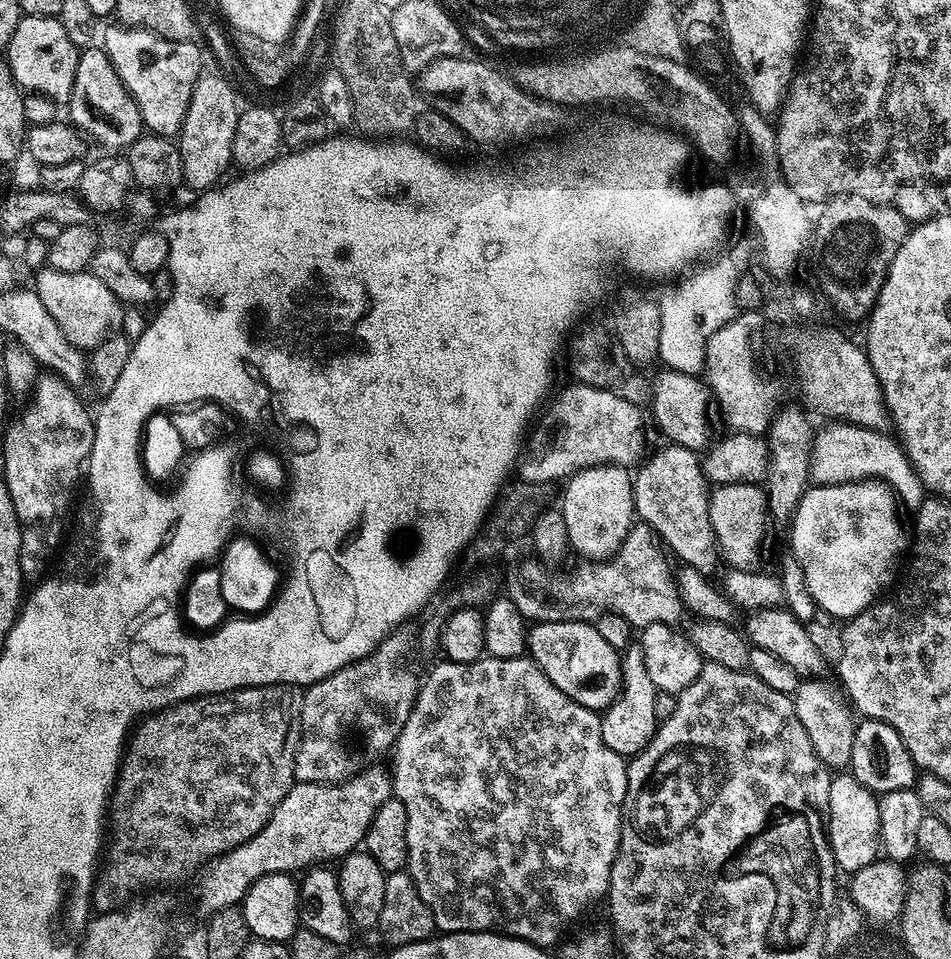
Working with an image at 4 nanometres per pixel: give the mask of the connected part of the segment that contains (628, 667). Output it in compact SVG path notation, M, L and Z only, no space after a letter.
M639 646L629 647L620 662L620 692L602 712L602 742L606 742L610 750L625 758L639 754L652 741L658 727L656 699L658 693L654 682L650 682L650 673L646 670L646 658L642 649Z

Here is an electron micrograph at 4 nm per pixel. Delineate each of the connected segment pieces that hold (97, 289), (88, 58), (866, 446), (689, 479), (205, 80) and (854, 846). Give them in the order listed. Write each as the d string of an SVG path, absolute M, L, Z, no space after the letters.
M44 266L35 274L34 290L42 306L50 310L50 318L58 322L58 328L76 348L97 348L102 342L106 342L106 338L117 335L123 329L125 305L110 292L105 283L92 276L88 270L63 273L62 270Z
M89 46L80 52L78 66L74 70L74 86L66 107L67 119L72 127L88 140L90 138L94 143L101 144L104 150L127 150L145 131L144 119L134 98L100 46Z
M834 422L830 427L822 429L815 435L812 450L812 468L810 470L811 481L818 486L840 485L848 483L868 482L872 479L880 481L891 488L901 500L903 507L909 510L919 508L921 502L926 498L926 489L921 482L920 475L908 459L903 445L889 433L872 431L869 428L860 428L856 424Z
M669 443L667 447L658 449L652 457L649 455L635 469L632 482L635 515L656 533L680 564L689 564L694 570L712 574L718 561L718 549L708 513L710 484L704 475L701 457L681 444Z
M205 71L197 78L184 124L178 133L185 185L207 190L225 179L224 171L233 167L234 126L238 126L240 114L241 109L236 108L236 92L228 85L226 77Z
M850 774L833 775L830 798L826 805L826 835L841 873L851 874L870 866L878 858L880 843L880 802L868 789Z

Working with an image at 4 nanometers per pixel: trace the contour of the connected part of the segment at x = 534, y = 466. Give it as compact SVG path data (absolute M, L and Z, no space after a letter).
M579 382L569 385L569 388L564 388L557 394L556 401L552 404L552 412L556 415L556 429L540 460L519 461L519 479L525 480L527 484L545 486L551 480L564 482L575 472L598 464L632 466L645 455L641 405L631 404L616 390L595 388Z

